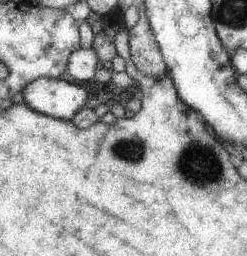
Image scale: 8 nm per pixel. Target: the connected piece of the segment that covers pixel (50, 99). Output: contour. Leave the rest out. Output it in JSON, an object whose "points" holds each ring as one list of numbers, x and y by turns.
{"points":[[39,77,22,89,24,104,37,113,70,121,84,107,87,91,61,79]]}

